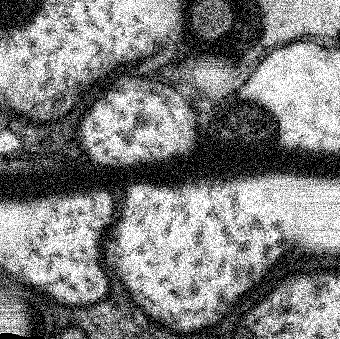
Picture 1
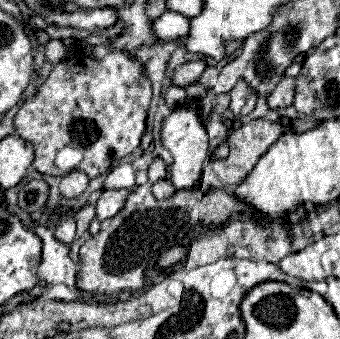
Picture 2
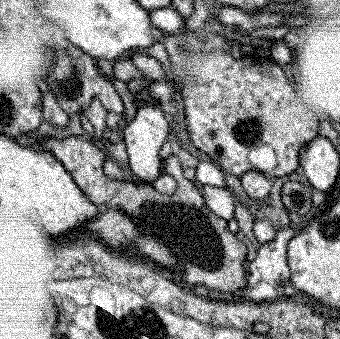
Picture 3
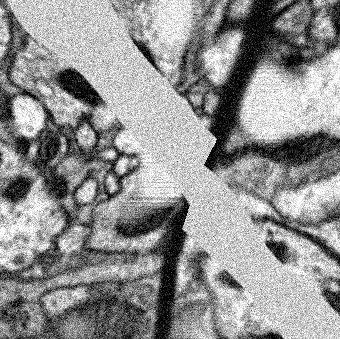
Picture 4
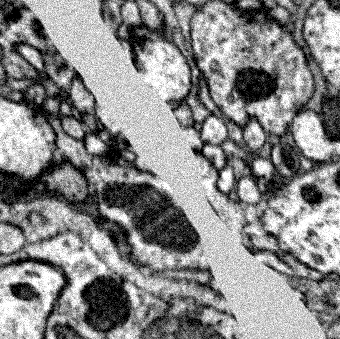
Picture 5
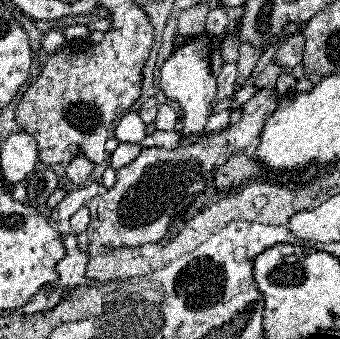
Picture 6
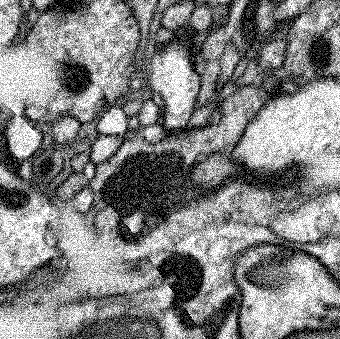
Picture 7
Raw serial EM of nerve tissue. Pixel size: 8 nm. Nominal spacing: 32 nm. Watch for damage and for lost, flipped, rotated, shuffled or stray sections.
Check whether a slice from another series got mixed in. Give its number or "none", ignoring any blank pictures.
1

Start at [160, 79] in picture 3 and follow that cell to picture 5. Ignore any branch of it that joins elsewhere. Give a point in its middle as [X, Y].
[152, 18]

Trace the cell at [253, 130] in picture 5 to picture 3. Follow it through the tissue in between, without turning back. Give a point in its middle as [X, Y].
[257, 187]

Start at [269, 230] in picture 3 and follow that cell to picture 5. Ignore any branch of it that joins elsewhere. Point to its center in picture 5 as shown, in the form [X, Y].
[247, 192]

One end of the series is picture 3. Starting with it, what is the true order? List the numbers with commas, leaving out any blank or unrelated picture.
3, 2, 7, 6, 4, 5

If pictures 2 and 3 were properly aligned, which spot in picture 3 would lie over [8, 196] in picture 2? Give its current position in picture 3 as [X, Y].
[321, 198]

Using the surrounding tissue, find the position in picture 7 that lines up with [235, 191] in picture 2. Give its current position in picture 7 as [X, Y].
[228, 158]

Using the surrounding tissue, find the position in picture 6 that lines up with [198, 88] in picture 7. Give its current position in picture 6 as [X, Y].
[215, 92]

